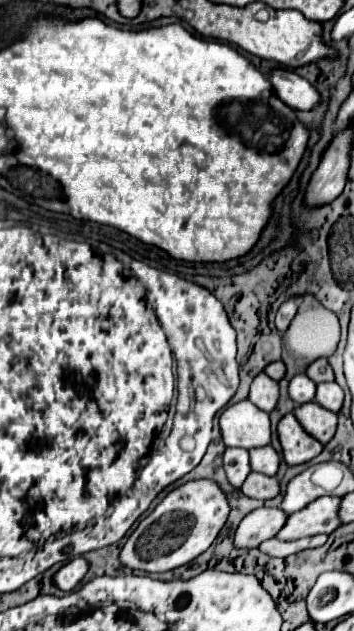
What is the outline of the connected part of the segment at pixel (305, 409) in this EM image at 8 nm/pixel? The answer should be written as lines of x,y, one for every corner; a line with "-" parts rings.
309,401
305,405
297,405
293,409
293,415
297,421
301,421
303,429
315,437
319,443
327,443
337,427
337,413
323,409
315,401

